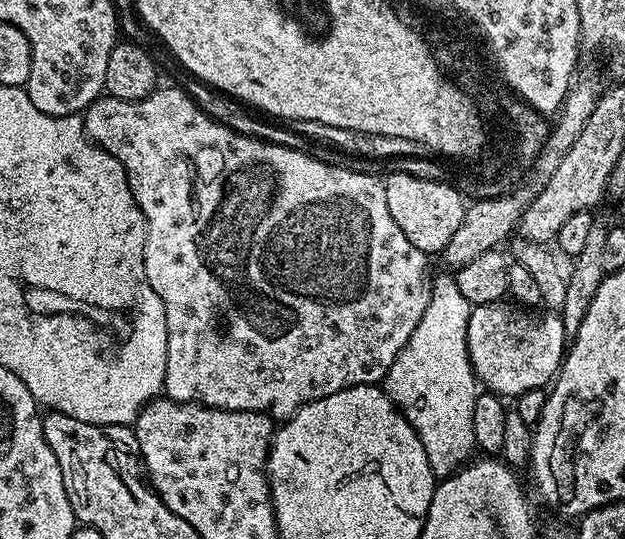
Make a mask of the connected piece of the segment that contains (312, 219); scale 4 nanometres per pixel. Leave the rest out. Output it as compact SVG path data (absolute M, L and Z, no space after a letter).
M173 86L173 88L158 87L150 96L142 100L120 100L108 94L102 95L85 109L83 119L86 136L94 144L99 145L104 152L112 154L125 167L125 173L131 186L131 194L135 198L139 210L145 216L145 225L149 227L147 242L145 243L145 273L147 274L147 282L151 282L151 290L155 290L155 294L159 294L165 311L167 370L165 371L163 392L168 399L176 400L179 404L206 404L208 408L222 408L236 412L263 412L265 415L273 417L274 421L284 422L289 417L294 416L303 406L307 406L319 398L327 398L327 394L335 394L339 390L347 390L360 384L377 386L384 381L395 362L395 358L401 353L403 346L407 346L407 338L411 338L411 334L415 334L415 326L419 326L419 318L423 318L423 310L427 310L431 295L431 277L429 278L430 257L423 250L419 250L419 246L411 246L407 234L403 234L403 230L399 230L399 226L395 226L395 218L391 218L391 210L387 210L387 194L385 193L384 183L378 177L357 174L349 169L329 166L326 162L317 161L308 151L301 148L291 148L280 142L272 144L269 140L257 140L261 138L256 135L235 132L228 126L220 124L217 120L212 120L189 96L188 92L177 86Z

